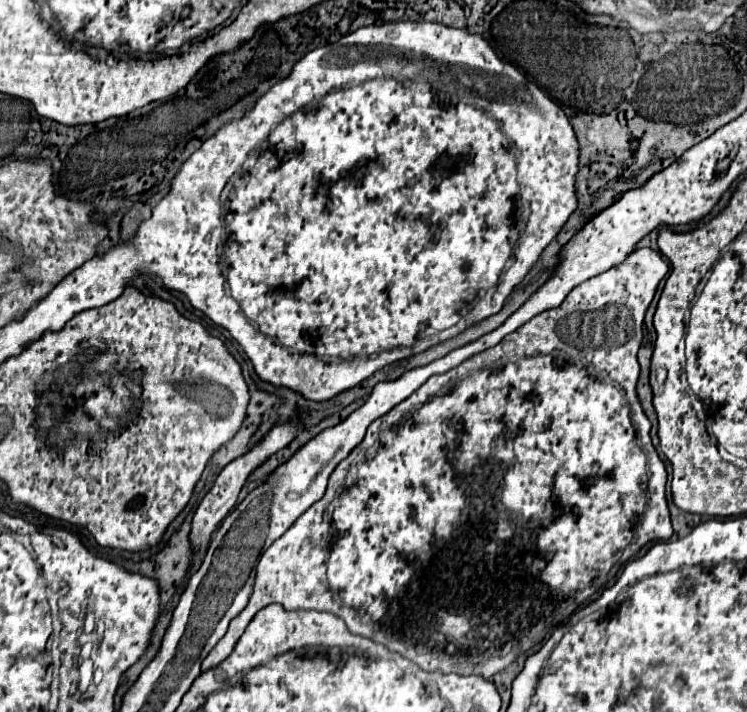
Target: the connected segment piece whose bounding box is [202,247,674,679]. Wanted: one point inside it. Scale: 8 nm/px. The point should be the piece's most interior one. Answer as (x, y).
(452, 543)

